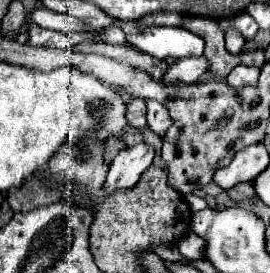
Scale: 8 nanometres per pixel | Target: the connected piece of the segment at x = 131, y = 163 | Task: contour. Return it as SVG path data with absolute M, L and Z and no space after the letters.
M140 142L136 146L124 148L112 160L112 166L104 184L106 192L136 186L140 174L152 164L152 160L154 160L154 148L148 142Z

